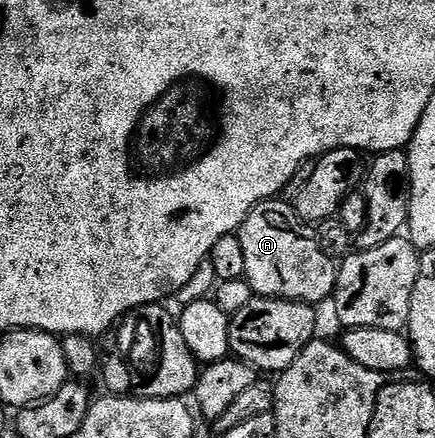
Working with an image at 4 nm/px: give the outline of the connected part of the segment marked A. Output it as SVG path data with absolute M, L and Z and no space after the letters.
M272 199L255 205L239 226L237 235L245 251L245 279L256 295L320 303L334 294L336 262L321 251L316 230L300 219L294 204Z

